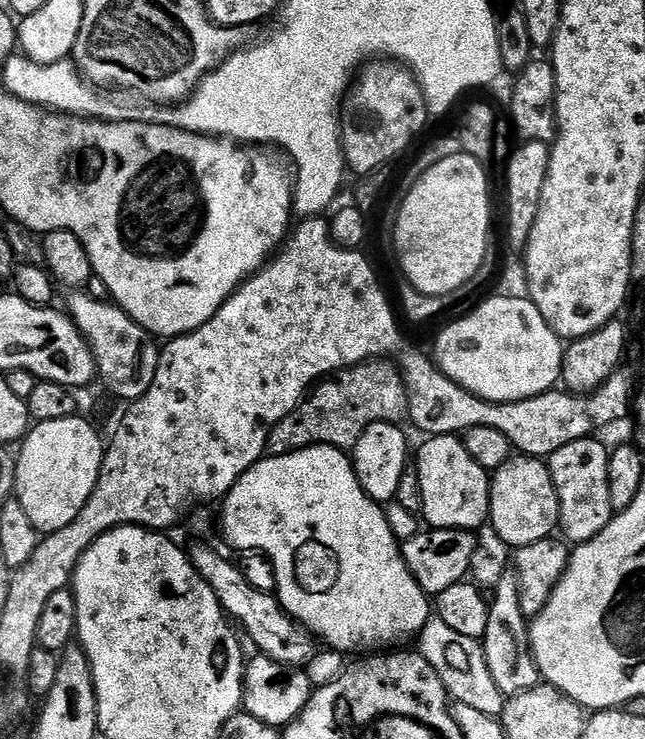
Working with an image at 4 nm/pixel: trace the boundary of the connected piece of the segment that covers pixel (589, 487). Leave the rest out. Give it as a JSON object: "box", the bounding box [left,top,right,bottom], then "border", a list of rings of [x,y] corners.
{"box":[546,438,614,545],"border":[[[589,438],[570,442],[570,446],[562,446],[562,450],[547,457],[546,463],[560,503],[559,531],[565,532],[563,535],[573,545],[586,543],[612,521],[614,509],[610,502],[609,451],[609,445],[604,445],[600,438]]]}

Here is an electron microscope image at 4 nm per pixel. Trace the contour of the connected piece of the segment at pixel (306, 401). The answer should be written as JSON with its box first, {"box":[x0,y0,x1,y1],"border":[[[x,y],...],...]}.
{"box":[266,358,408,456],"border":[[[369,358],[362,364],[354,365],[353,368],[345,368],[335,373],[334,378],[317,383],[293,412],[286,414],[286,418],[282,418],[282,422],[273,426],[268,434],[266,452],[269,456],[285,456],[291,452],[319,444],[351,450],[355,448],[358,438],[362,438],[366,426],[378,422],[387,424],[400,422],[407,417],[407,414],[408,390],[404,387],[404,378],[399,367],[393,361],[391,364],[388,358]]]}

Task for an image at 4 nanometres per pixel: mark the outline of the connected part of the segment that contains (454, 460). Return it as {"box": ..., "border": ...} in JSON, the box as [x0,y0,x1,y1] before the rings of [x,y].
{"box":[414,436,490,530],"border":[[[430,436],[423,441],[420,453],[415,453],[414,467],[418,478],[422,482],[422,513],[423,519],[429,520],[432,528],[459,528],[461,530],[477,530],[489,523],[490,517],[490,473],[485,468],[478,466],[474,458],[470,458],[470,450],[466,450],[463,439],[454,436]]]}

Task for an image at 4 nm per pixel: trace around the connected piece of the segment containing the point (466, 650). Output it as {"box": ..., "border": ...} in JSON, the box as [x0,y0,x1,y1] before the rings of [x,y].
{"box":[418,617,506,717],"border":[[[431,617],[418,637],[418,650],[422,656],[435,668],[440,680],[448,689],[449,697],[457,703],[471,706],[482,714],[501,717],[506,698],[498,690],[486,666],[483,643],[480,640],[466,638],[457,634],[442,622],[440,617]]]}

